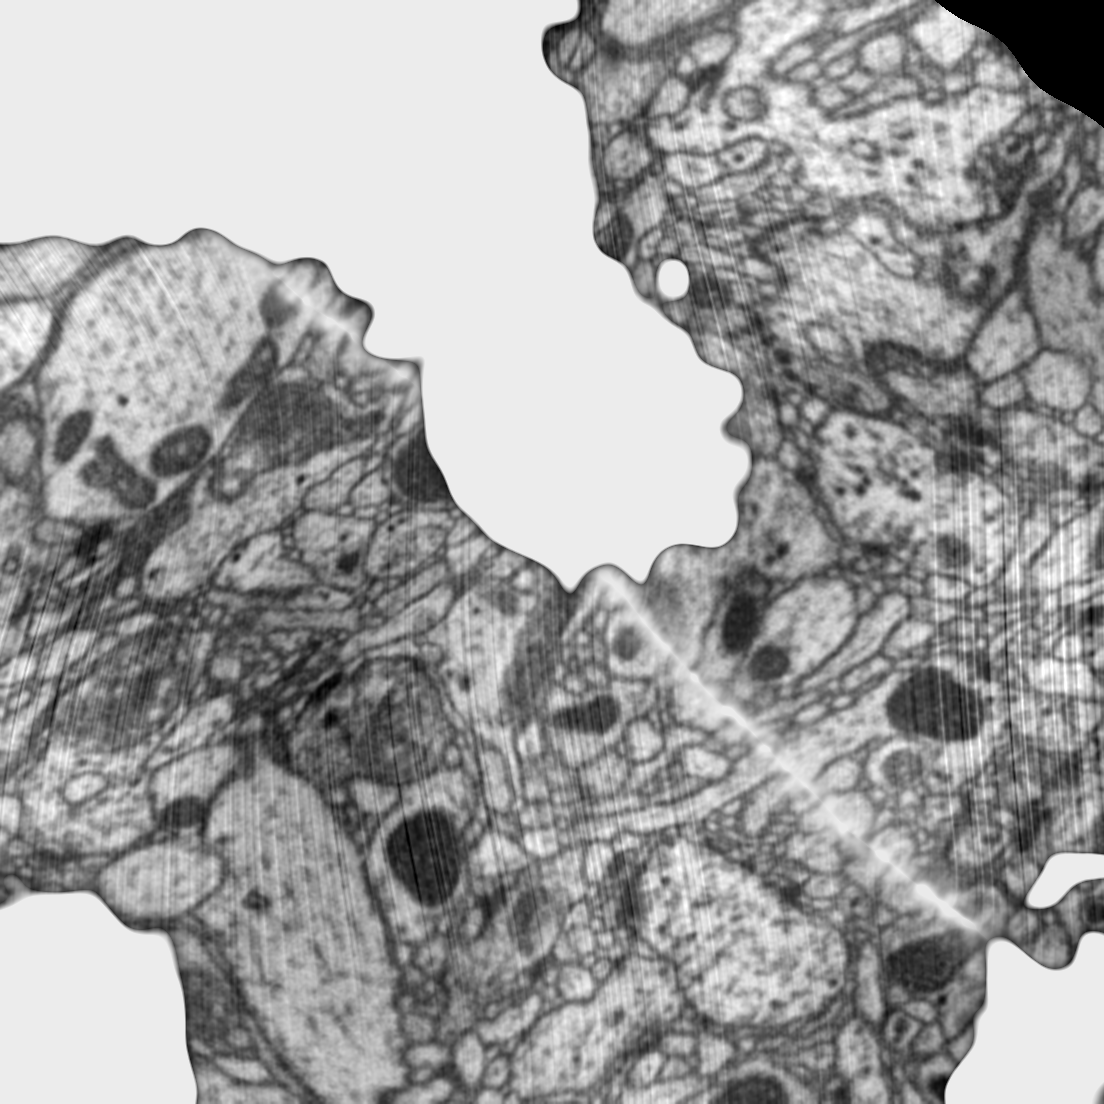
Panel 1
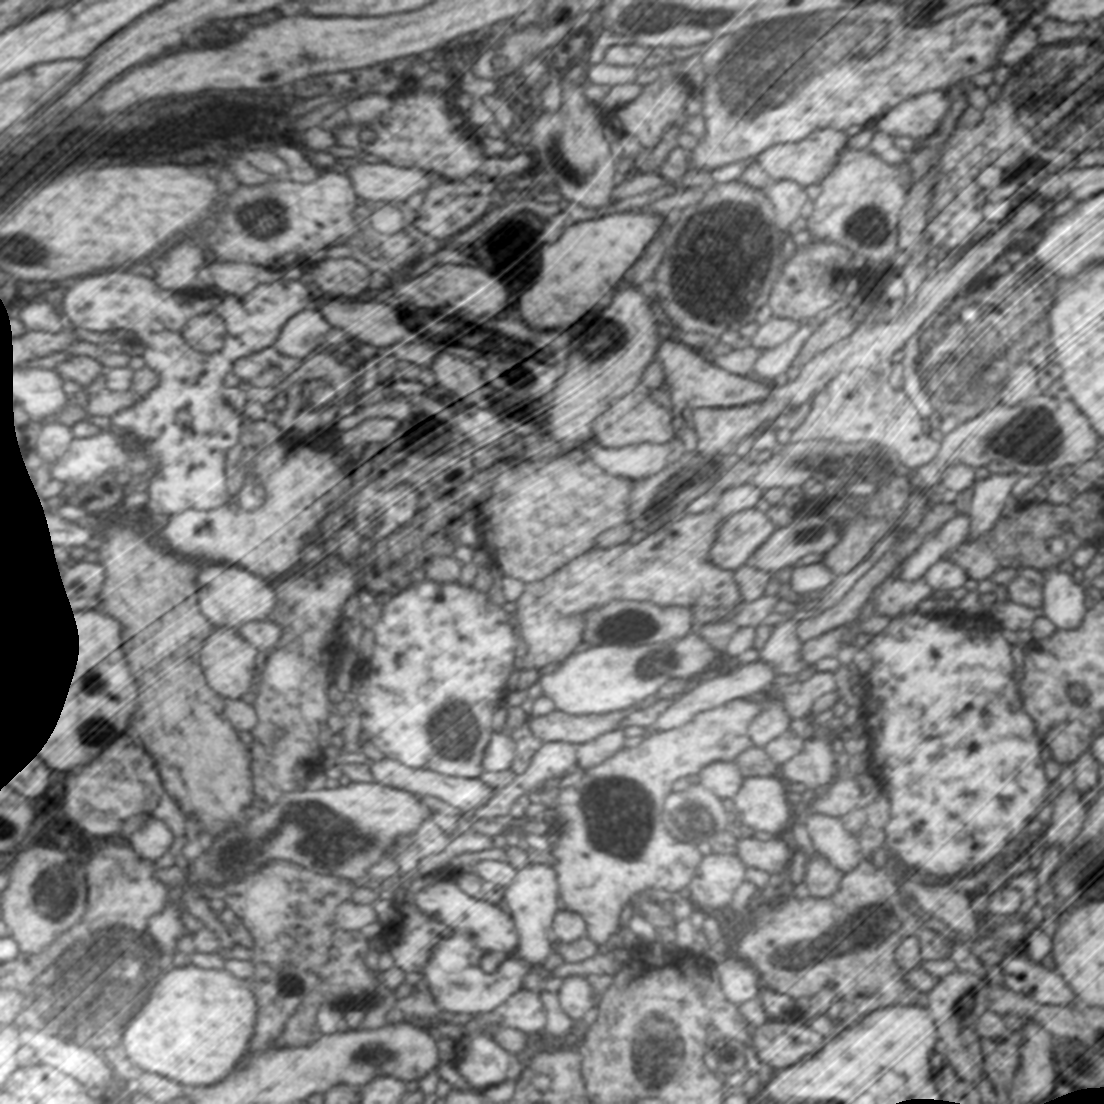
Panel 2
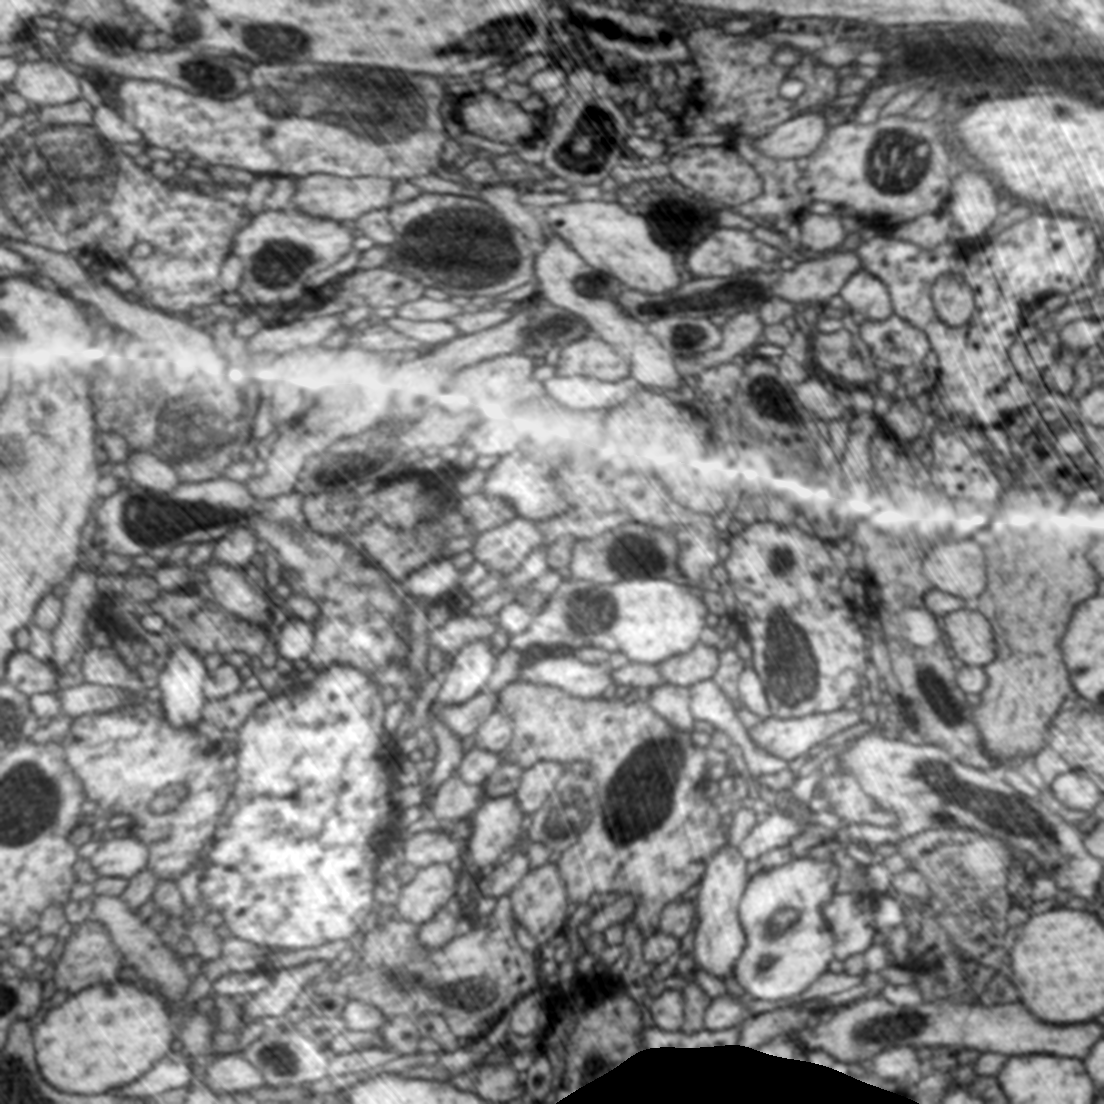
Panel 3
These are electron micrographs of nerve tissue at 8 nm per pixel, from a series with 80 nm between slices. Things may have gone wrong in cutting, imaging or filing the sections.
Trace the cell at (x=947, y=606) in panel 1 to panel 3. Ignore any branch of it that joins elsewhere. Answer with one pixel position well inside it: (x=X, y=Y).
(x=731, y=666)

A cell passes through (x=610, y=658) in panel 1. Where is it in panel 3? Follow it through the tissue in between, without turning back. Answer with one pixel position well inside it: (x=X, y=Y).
(x=521, y=479)

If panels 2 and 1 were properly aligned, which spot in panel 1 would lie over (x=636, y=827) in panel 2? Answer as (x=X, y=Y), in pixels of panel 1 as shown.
(x=937, y=725)

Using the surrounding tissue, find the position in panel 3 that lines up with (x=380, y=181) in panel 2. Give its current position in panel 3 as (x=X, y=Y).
(x=784, y=137)

